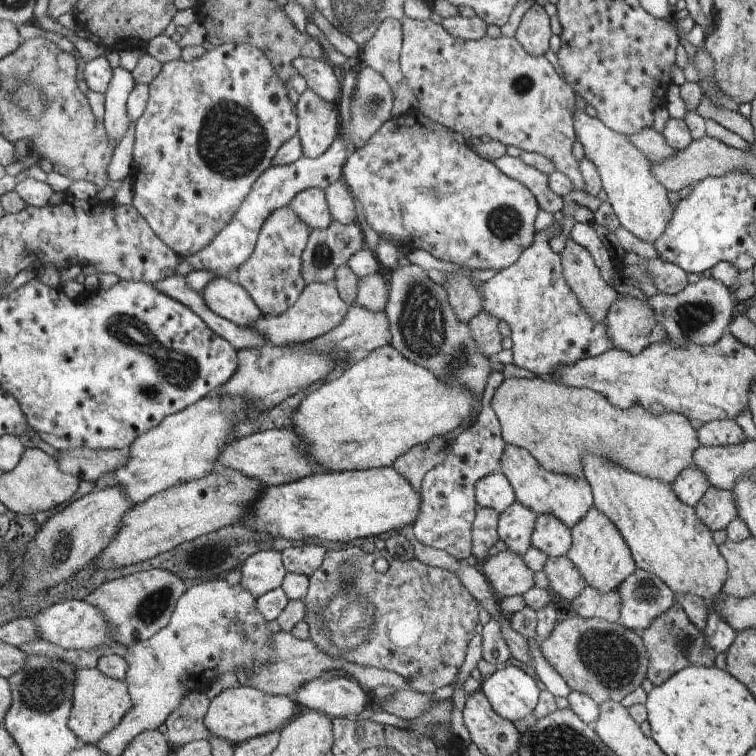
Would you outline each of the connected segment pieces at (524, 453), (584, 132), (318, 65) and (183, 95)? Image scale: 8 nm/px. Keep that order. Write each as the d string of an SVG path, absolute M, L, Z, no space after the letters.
M507 444L504 458L501 459L501 472L508 477L516 490L516 502L533 509L535 513L554 515L572 530L572 526L581 522L593 506L592 485L584 476L566 476L550 472L525 448Z
M578 110L574 115L574 128L578 140L584 147L585 157L596 165L602 188L621 226L635 238L654 244L665 234L672 220L672 206L668 202L666 188L653 175L653 164L628 140L626 135L616 132L598 117L590 117Z
M300 57L294 60L294 68L298 74L306 80L308 89L312 90L321 96L324 100L330 103L334 102L334 98L340 92L340 84L334 76L334 70L330 64L313 58Z
M245 41L224 42L214 45L212 50L206 50L200 58L192 62L183 61L181 58L163 64L158 76L152 80L150 86L150 98L148 104L136 122L135 142L133 146L133 182L134 182L134 202L133 207L137 209L141 216L149 223L150 228L179 257L194 256L202 248L209 247L213 240L233 222L234 215L240 210L242 203L249 198L250 191L253 190L254 183L261 178L261 175L268 170L277 152L285 143L288 143L298 130L298 116L294 112L292 102L286 96L286 88L276 76L276 70L272 68L270 58L256 48L254 44Z

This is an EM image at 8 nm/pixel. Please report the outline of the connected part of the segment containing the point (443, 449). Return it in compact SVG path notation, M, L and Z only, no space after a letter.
M445 436L433 437L428 443L414 445L405 455L399 456L392 466L415 489L420 490L426 472L440 464L450 452L451 442Z

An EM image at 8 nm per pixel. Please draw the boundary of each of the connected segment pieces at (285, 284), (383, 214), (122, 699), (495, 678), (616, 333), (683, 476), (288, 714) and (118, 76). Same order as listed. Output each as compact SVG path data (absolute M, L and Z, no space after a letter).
M291 206L274 210L262 224L250 258L233 273L233 279L246 289L262 314L278 316L292 308L305 287L302 276L302 252L311 228Z
M416 112L391 117L364 148L351 151L342 180L360 202L366 224L370 224L378 236L398 242L408 250L422 248L438 260L453 262L465 269L509 267L536 238L534 220L541 206L533 192L521 181L506 176L453 129L444 128L440 123L431 124L430 128L419 123Z
M98 667L77 669L76 686L73 690L73 706L70 711L68 725L75 733L81 744L95 745L109 735L114 728L118 728L118 724L128 714L132 706L130 698L129 685L125 680L114 680L114 677L106 676Z
M510 664L492 674L481 684L481 690L502 717L514 722L528 716L539 703L540 690L534 678Z
M639 298L618 299L605 317L614 347L638 354L648 346L648 334L656 324L656 313Z
M692 464L682 471L677 479L672 481L672 485L677 496L692 507L702 500L702 496L711 487L710 482L706 480L704 470L698 468L696 464Z
M241 685L239 688L226 689L212 698L203 721L212 736L222 738L235 746L283 728L296 713L296 702L291 697L271 695L254 687Z
M119 66L114 69L108 90L104 93L105 115L103 123L106 125L106 132L109 133L109 140L114 143L114 146L118 146L120 140L124 140L128 124L130 124L128 97L134 84L132 73Z

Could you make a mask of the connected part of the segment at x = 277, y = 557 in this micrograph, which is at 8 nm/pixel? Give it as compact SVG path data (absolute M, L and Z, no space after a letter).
M272 549L262 550L247 557L241 566L241 571L242 579L240 583L244 588L248 588L257 599L260 599L267 592L280 588L285 580L285 576L288 574L281 551Z

